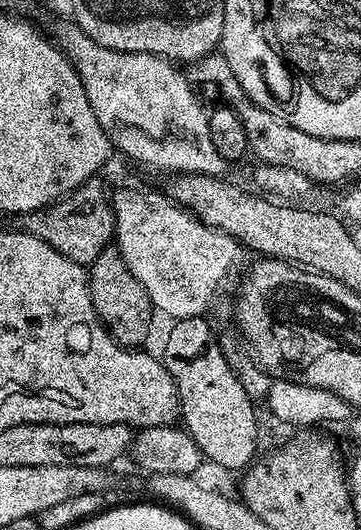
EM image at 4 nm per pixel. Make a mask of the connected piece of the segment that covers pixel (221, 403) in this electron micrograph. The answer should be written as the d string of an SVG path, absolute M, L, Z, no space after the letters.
M207 317L178 318L171 329L170 340L167 341L165 354L162 357L166 371L173 377L177 385L177 394L180 397L180 415L183 429L194 440L194 444L200 449L200 453L209 462L212 461L217 467L222 464L236 466L246 460L253 460L256 454L256 410L252 398L246 396L246 388L238 384L238 376L226 364L226 356L222 356L222 348L217 335L212 334L208 327Z

